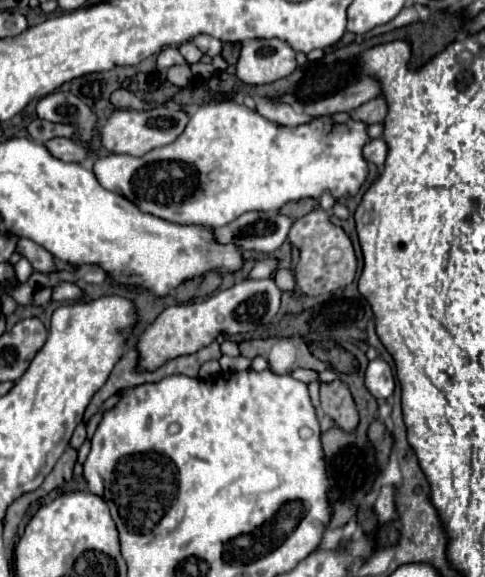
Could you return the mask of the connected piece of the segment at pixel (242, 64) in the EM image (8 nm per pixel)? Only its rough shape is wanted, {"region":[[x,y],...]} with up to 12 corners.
{"region":[[243,42],[237,78],[269,84],[297,68],[287,42]]}

